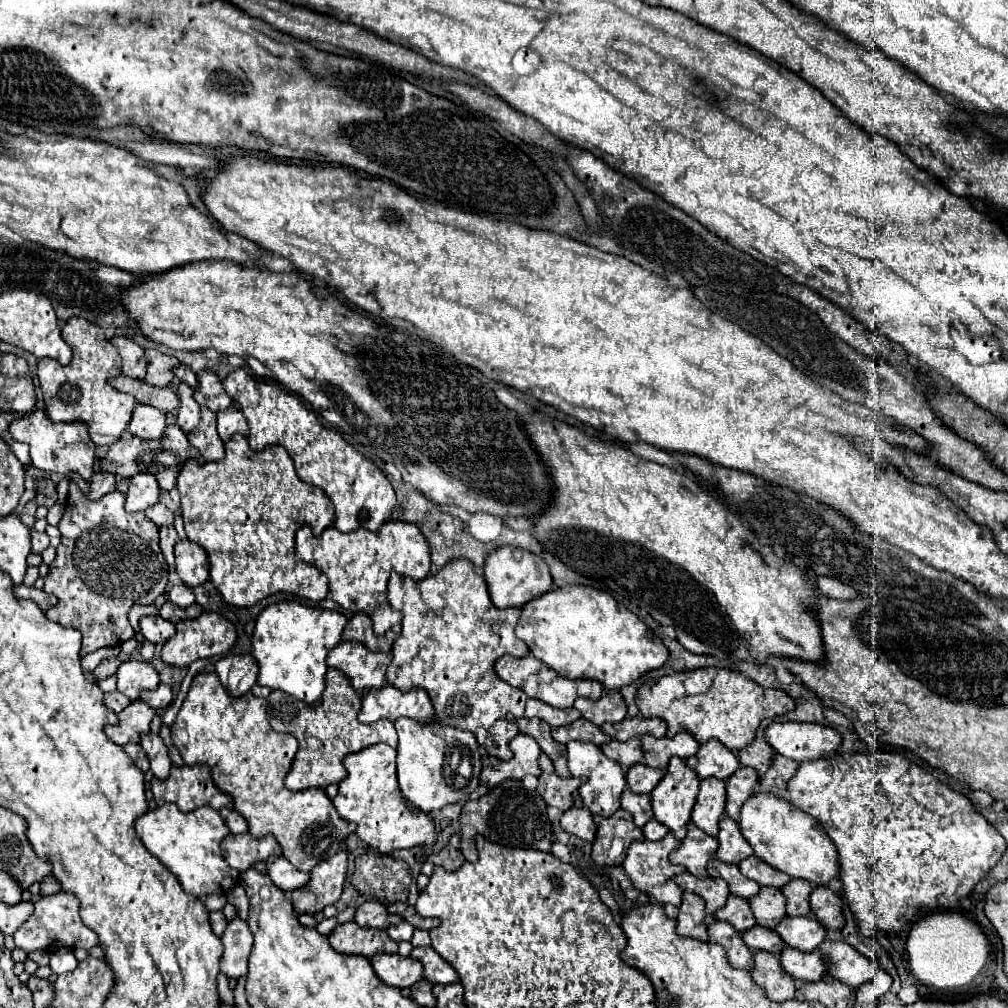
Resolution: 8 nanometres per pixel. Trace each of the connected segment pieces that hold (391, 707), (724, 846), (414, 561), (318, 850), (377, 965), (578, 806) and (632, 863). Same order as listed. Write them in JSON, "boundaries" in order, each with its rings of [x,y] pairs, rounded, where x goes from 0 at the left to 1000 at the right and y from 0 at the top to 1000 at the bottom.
{"boundaries":[[[[384,679],[378,687],[362,687],[356,716],[368,718],[378,712],[386,712],[388,716],[392,716],[400,710],[420,720],[432,714],[430,698],[422,685],[410,683],[408,687],[396,687],[394,683]]],[[[721,810],[715,812],[713,815],[713,841],[711,841],[711,851],[721,857],[733,857],[739,853],[743,847],[747,847],[747,841],[739,833],[739,829],[733,823],[733,817],[729,813],[723,813]]],[[[384,518],[372,528],[356,524],[346,530],[340,530],[332,522],[326,522],[318,532],[311,532],[307,522],[299,522],[293,532],[293,548],[297,556],[313,562],[326,573],[326,587],[340,605],[350,609],[364,607],[374,631],[388,625],[400,613],[398,607],[386,601],[382,591],[386,567],[392,565],[398,571],[420,575],[426,569],[428,562],[426,542],[420,530],[414,522],[404,518]]],[[[197,667],[193,669],[189,683],[180,698],[180,704],[170,720],[170,732],[172,738],[176,740],[180,752],[184,754],[186,760],[195,760],[201,758],[209,764],[211,776],[217,780],[219,786],[231,790],[233,804],[245,813],[247,817],[247,827],[253,831],[259,829],[273,829],[277,835],[281,849],[299,865],[307,865],[313,857],[318,853],[330,849],[340,833],[352,825],[350,817],[334,810],[334,804],[330,802],[330,796],[318,782],[307,782],[299,786],[289,786],[281,780],[283,766],[287,766],[291,750],[295,746],[295,734],[291,728],[277,728],[271,726],[271,722],[265,716],[265,698],[263,692],[255,692],[247,687],[247,692],[231,692],[219,679],[215,679],[215,669],[213,667]]],[[[376,944],[370,948],[368,958],[374,970],[390,980],[408,980],[414,972],[420,970],[420,960],[410,950],[400,950],[396,946]]],[[[570,786],[568,788],[568,800],[559,806],[557,810],[557,821],[572,831],[578,831],[582,835],[586,835],[590,831],[590,815],[588,815],[588,810],[586,806],[580,802],[576,790]]],[[[662,827],[660,831],[656,833],[638,833],[638,835],[628,835],[624,841],[622,841],[622,849],[618,853],[618,861],[626,873],[626,877],[640,885],[642,889],[646,889],[650,895],[654,897],[668,897],[668,899],[674,899],[676,897],[676,887],[678,883],[668,875],[668,869],[670,867],[676,867],[680,865],[678,859],[670,859],[664,855],[664,845],[674,841],[674,833],[670,833],[668,827]]]]}

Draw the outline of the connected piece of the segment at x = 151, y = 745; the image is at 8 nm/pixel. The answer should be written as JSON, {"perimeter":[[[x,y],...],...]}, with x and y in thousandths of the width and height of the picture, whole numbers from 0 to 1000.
{"perimeter":[[[146,726],[146,728],[140,728],[140,740],[148,750],[150,766],[156,772],[166,772],[170,764],[170,754],[166,750],[166,740],[162,738],[162,734],[156,728]]]}

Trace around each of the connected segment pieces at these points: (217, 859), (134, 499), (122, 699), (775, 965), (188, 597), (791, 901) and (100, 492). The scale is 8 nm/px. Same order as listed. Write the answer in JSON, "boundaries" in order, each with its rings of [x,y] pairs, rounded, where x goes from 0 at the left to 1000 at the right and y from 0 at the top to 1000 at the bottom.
{"boundaries":[[[[162,798],[136,812],[136,827],[160,855],[168,857],[168,863],[176,869],[182,883],[201,891],[205,887],[223,887],[237,875],[237,865],[231,865],[219,849],[219,833],[227,827],[227,821],[219,813],[217,806],[199,800],[191,806],[180,806],[176,798]]],[[[138,468],[136,472],[130,474],[124,498],[126,508],[142,508],[146,502],[156,500],[156,496],[158,496],[158,482],[152,470]]],[[[108,687],[108,688],[104,688],[102,692],[102,698],[108,702],[108,704],[112,704],[114,708],[118,708],[120,704],[124,704],[124,700],[128,698],[130,694],[126,692],[126,690],[120,690],[118,687]]],[[[751,942],[747,946],[747,962],[745,962],[747,974],[759,984],[763,992],[777,994],[789,988],[789,974],[785,968],[781,968],[773,956],[773,952],[757,942]]],[[[184,579],[172,581],[172,583],[168,585],[168,589],[166,589],[166,591],[168,591],[168,597],[176,599],[178,603],[186,603],[186,601],[189,601],[189,599],[193,597],[189,583],[188,583],[188,581],[184,581]]],[[[787,871],[775,881],[775,885],[781,891],[781,909],[801,909],[805,905],[803,889],[807,885],[807,879],[801,873]]],[[[100,466],[100,468],[92,470],[86,492],[88,492],[90,496],[98,496],[100,492],[104,492],[104,490],[108,490],[108,488],[112,488],[112,486],[114,486],[114,472]]]]}

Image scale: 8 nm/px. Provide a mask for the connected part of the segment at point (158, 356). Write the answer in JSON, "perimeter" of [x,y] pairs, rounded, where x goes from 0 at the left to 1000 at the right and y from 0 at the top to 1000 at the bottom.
{"perimeter":[[[144,347],[146,353],[146,373],[144,379],[156,385],[164,385],[172,377],[172,365],[178,363],[178,357],[174,353],[162,351],[158,347]]]}

